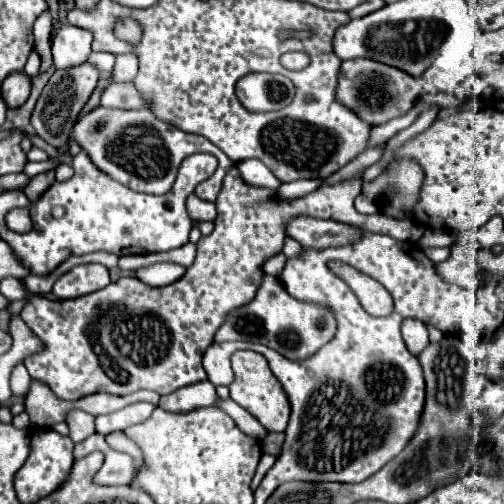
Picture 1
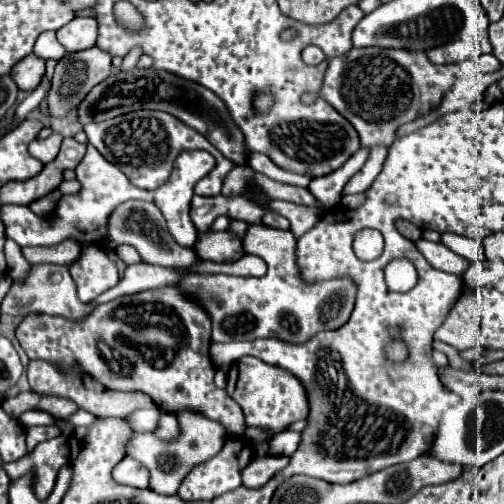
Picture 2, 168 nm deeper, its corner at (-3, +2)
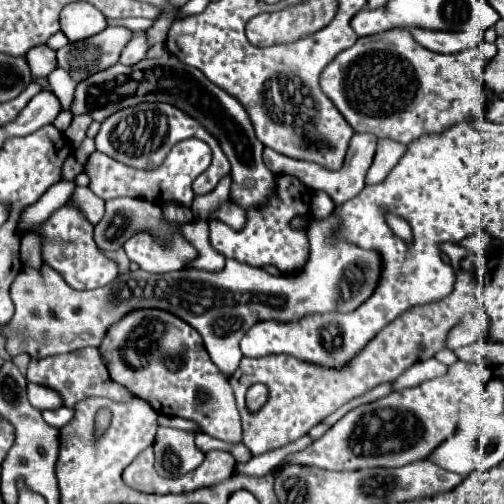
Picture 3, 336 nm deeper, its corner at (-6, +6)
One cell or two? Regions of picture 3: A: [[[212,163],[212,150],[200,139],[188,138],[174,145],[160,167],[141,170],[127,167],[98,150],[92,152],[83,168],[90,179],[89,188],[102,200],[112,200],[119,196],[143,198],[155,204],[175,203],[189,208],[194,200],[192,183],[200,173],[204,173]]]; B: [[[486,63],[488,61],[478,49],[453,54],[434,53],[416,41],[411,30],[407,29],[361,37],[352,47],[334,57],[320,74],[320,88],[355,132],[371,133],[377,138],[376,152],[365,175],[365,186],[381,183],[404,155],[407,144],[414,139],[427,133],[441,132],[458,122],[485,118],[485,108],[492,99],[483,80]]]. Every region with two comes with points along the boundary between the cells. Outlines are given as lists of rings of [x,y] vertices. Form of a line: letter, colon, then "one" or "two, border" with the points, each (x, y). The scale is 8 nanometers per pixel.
A: one
B: two, border (377, 139), (383, 137), (390, 138), (406, 145)

